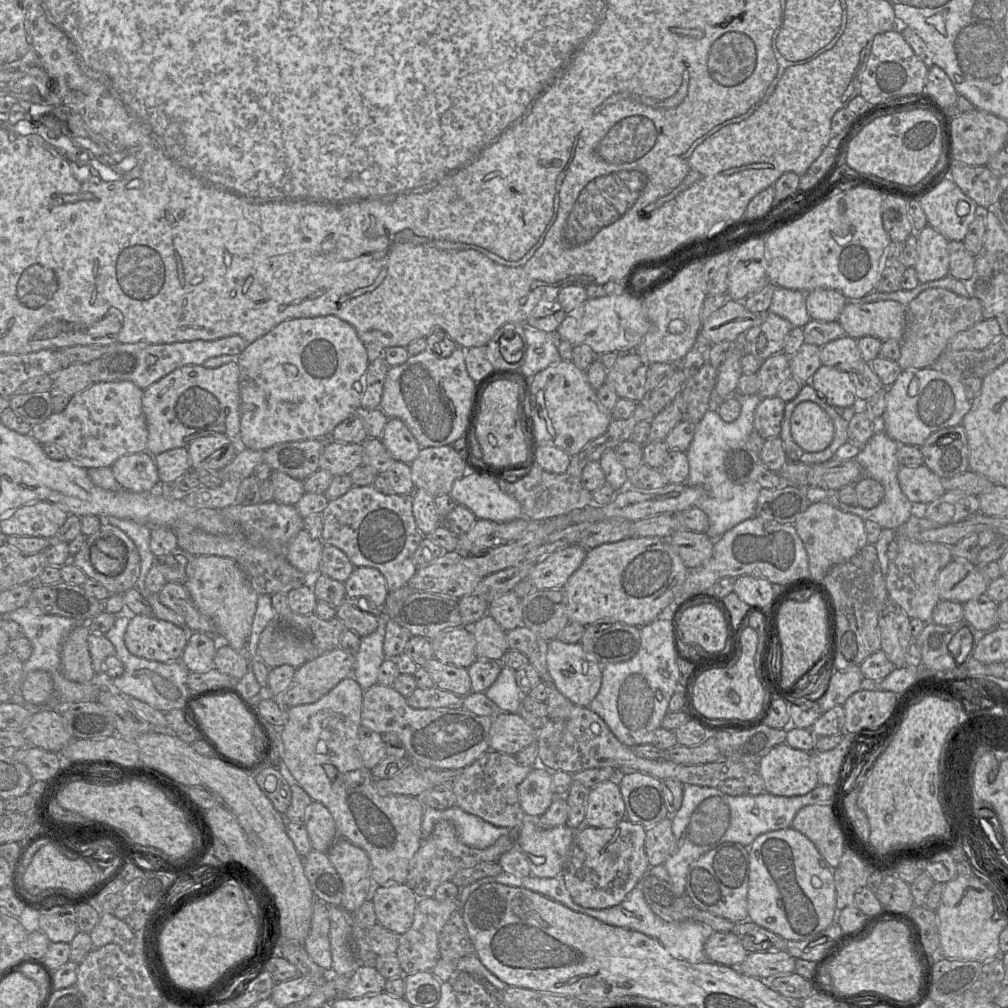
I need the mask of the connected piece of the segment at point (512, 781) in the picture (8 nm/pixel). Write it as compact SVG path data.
M487 751L453 780L452 788L456 805L465 812L478 816L496 827L518 829L525 820L518 796L518 786L532 767L520 764L515 756L496 751Z

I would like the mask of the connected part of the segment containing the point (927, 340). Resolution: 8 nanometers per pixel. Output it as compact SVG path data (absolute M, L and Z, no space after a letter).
M942 288L922 291L906 308L905 330L900 342L900 358L897 361L900 368L918 370L931 367L954 336L983 319L982 304L974 296L966 298Z

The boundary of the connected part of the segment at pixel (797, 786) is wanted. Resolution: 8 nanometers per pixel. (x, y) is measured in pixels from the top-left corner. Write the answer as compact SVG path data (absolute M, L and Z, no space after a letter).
M786 743L775 746L762 757L757 772L764 781L765 791L776 796L801 796L820 785L810 753Z

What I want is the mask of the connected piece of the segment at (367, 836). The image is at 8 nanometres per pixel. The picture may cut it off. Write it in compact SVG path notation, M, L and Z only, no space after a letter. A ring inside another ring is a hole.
M347 677L317 702L284 708L287 722L281 728L282 762L311 799L322 803L329 810L339 837L347 839L367 853L374 883L405 884L410 863L422 843L424 805L419 798L413 796L381 795L375 787L375 778L364 766L358 752L363 694L364 690L358 682L353 677Z

